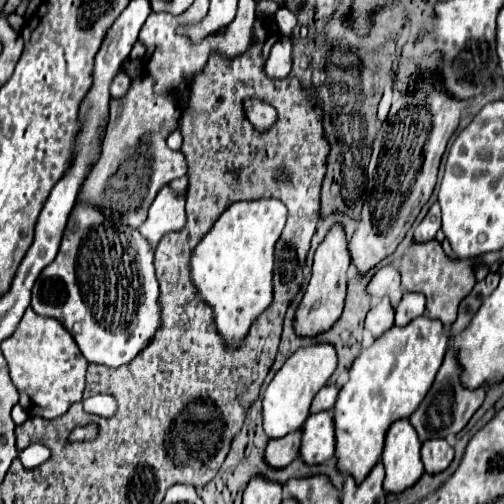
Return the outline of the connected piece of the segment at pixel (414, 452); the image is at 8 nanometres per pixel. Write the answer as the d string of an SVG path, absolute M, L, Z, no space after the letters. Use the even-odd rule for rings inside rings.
M398 420L388 428L382 450L386 492L402 492L422 476L424 466L420 460L420 444L422 442L416 436L410 420Z

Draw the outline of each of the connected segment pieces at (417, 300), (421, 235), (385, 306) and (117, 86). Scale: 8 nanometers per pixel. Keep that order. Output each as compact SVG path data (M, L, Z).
M406 292L396 308L396 326L406 326L410 320L424 314L424 294Z
M434 202L428 210L428 214L424 216L424 220L420 222L420 226L414 230L414 238L418 242L426 242L426 240L432 240L436 236L440 228L440 206L438 202Z
M384 298L376 306L370 308L370 312L366 316L366 330L370 330L374 338L380 338L392 326L394 326L394 308L392 308L390 300Z
M120 70L110 86L110 93L122 93L122 95L125 95L128 88L130 88L130 82L132 82L132 80L130 80L130 78Z

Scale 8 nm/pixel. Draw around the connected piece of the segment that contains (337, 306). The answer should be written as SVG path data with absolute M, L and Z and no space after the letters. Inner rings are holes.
M334 224L314 254L312 278L310 278L310 284L308 284L304 298L296 312L296 332L298 334L316 336L316 334L328 330L336 322L336 318L342 314L344 296L346 296L346 274L348 274L350 262L352 260L348 256L348 242L346 242L344 226Z

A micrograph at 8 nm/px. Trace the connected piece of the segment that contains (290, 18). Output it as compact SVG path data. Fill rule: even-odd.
M280 8L280 10L276 12L276 16L278 16L278 24L280 24L282 32L284 32L286 36L290 36L290 32L292 32L292 28L294 28L294 24L296 24L296 14L288 12L286 8Z

